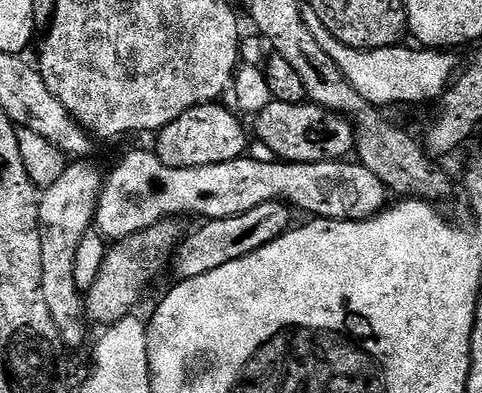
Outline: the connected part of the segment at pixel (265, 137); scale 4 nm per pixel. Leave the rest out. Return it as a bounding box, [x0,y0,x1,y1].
[254,100,356,164]

